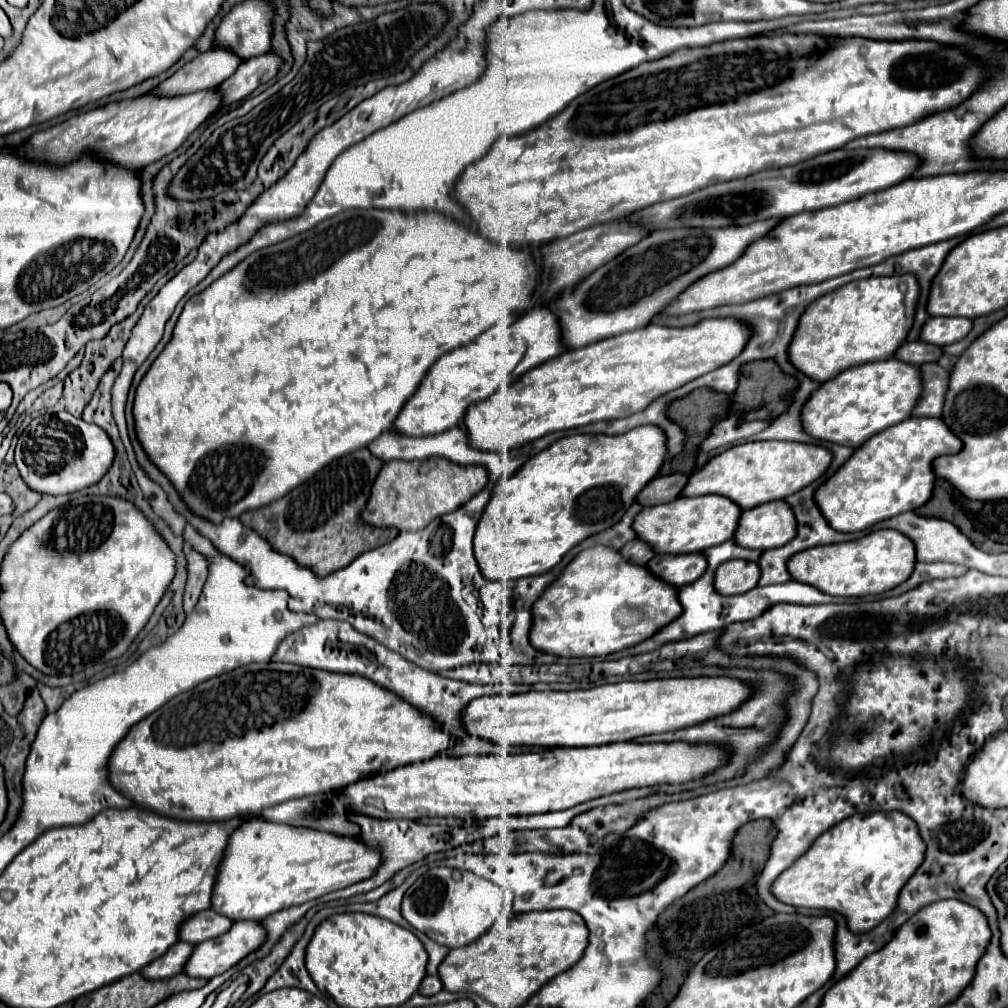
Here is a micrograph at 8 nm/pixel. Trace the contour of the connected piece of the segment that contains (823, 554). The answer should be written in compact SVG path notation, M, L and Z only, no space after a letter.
M874 530L858 540L818 546L806 552L794 554L788 560L788 572L802 584L814 584L814 588L832 596L868 596L882 594L902 584L914 570L914 544L898 530Z

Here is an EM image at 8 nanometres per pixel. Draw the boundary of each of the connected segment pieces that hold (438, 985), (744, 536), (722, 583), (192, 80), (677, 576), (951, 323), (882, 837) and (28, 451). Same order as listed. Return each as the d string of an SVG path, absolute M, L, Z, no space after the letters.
M426 976L422 982L420 982L420 988L418 988L418 994L422 996L432 996L436 992L442 990L442 982L438 976Z
M774 500L742 512L734 542L742 548L766 550L786 544L794 538L794 532L796 524L790 506L784 500Z
M730 560L718 566L714 574L714 588L722 596L744 594L758 584L760 568L754 562L746 560Z
M210 48L206 54L196 56L192 62L182 66L170 78L160 82L152 96L184 96L184 92L200 92L202 88L214 88L222 80L234 74L240 58L224 48Z
M656 554L646 566L656 578L670 586L682 588L704 574L706 558L702 554Z
M928 318L920 330L920 340L936 346L946 346L962 340L972 328L972 320L966 318Z
M896 810L854 814L818 836L812 848L808 848L790 868L784 870L782 876L778 876L774 886L770 886L770 892L776 900L796 908L820 908L838 912L846 918L850 932L868 932L870 928L876 928L886 916L890 916L890 912L894 912L898 892L912 876L912 872L916 872L916 868L922 864L922 856L924 842L912 818Z
M48 412L36 416L20 434L14 450L14 462L24 484L38 494L50 496L72 494L96 484L108 472L112 460L114 446L108 434L96 424L74 418L68 412Z

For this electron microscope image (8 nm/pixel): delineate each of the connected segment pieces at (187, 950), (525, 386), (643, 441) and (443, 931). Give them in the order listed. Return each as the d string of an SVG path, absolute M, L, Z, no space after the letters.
M178 942L174 944L174 948L170 948L166 954L162 954L158 960L152 962L150 968L142 968L142 976L146 976L148 980L158 980L158 978L166 978L166 976L174 976L178 972L182 972L182 966L186 964L186 960L192 954L190 944L186 942Z
M732 318L702 320L688 328L648 324L570 350L566 356L558 356L558 360L548 360L542 368L526 372L518 384L500 388L490 400L468 408L460 426L472 448L482 452L510 452L550 432L570 430L598 420L624 418L646 408L662 392L676 390L704 372L712 372L734 360L750 336L750 328Z
M638 426L620 436L566 436L532 456L514 476L500 478L476 526L474 556L482 576L510 582L548 572L584 538L610 528L630 508L636 494L658 474L666 454L666 436L658 426Z
M438 866L420 876L404 894L402 916L416 930L424 932L430 940L448 946L460 948L476 938L480 938L498 918L502 910L502 890L468 870Z

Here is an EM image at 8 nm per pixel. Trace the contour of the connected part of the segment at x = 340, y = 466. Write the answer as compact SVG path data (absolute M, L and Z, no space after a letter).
M360 448L324 466L310 480L266 508L244 512L240 522L264 536L272 550L292 556L294 562L310 568L316 576L328 576L348 566L362 552L374 550L398 536L394 528L372 528L360 520L360 512L366 506L380 468L382 462L368 448Z

